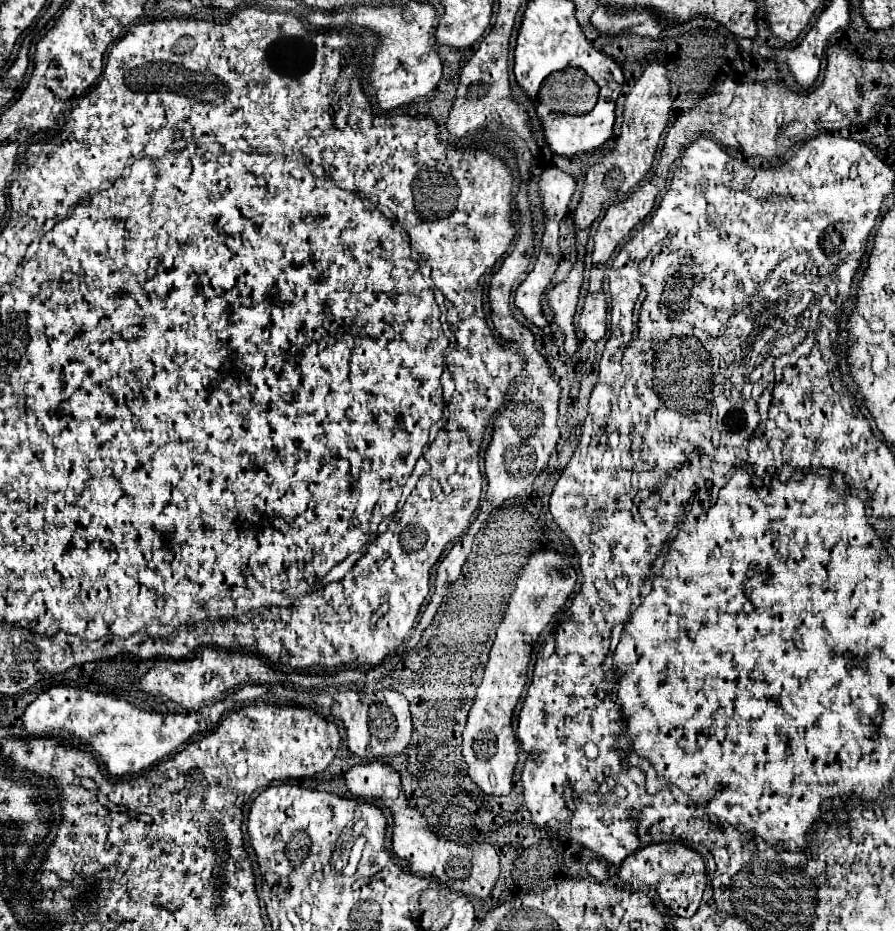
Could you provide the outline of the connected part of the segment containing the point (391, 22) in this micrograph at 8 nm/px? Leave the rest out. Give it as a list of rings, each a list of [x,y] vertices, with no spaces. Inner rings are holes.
[[[408,1],[406,5],[360,5],[352,11],[352,25],[362,25],[366,29],[378,31],[380,35],[380,47],[376,49],[374,67],[370,73],[370,85],[378,95],[382,113],[424,97],[436,87],[442,75],[442,61],[436,53],[434,33],[438,27],[438,17],[432,3]]]

